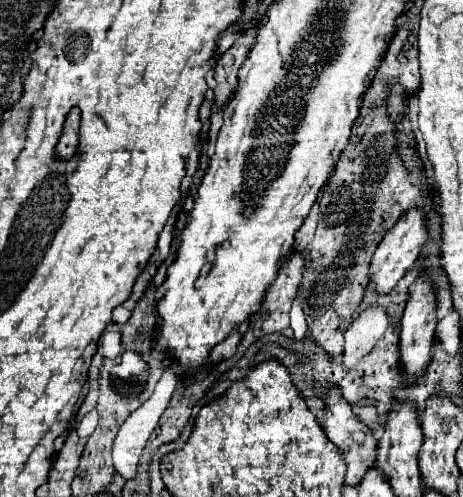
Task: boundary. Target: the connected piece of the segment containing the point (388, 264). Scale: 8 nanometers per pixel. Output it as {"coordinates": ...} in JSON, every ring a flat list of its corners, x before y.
{"coordinates":[[408,209,396,225,384,235,380,241,372,263,370,263,370,281,376,283,376,293,390,293,392,287,404,277,404,273,414,265,418,259,424,243,428,241,428,229,426,229,426,215,422,209]]}

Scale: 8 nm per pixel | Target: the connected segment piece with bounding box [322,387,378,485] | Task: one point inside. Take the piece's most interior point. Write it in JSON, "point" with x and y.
{"point":[341,426]}

